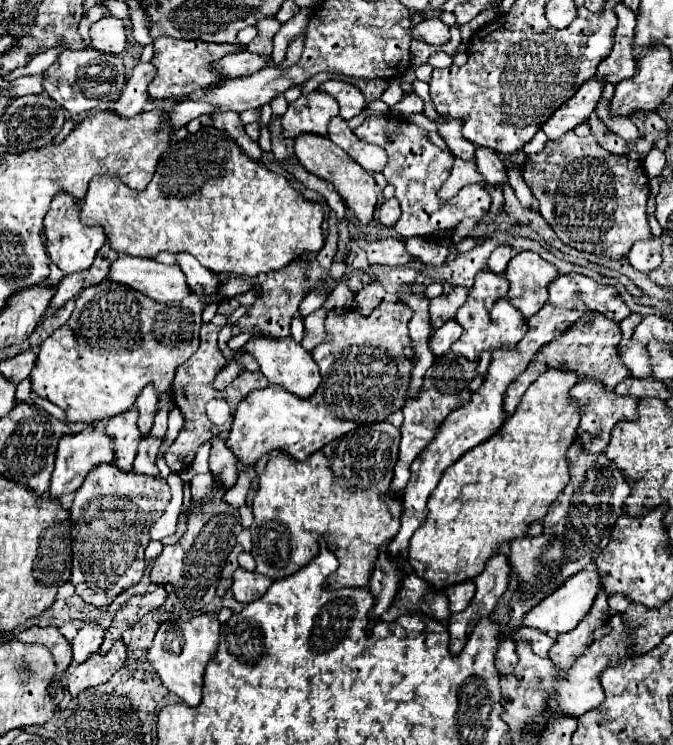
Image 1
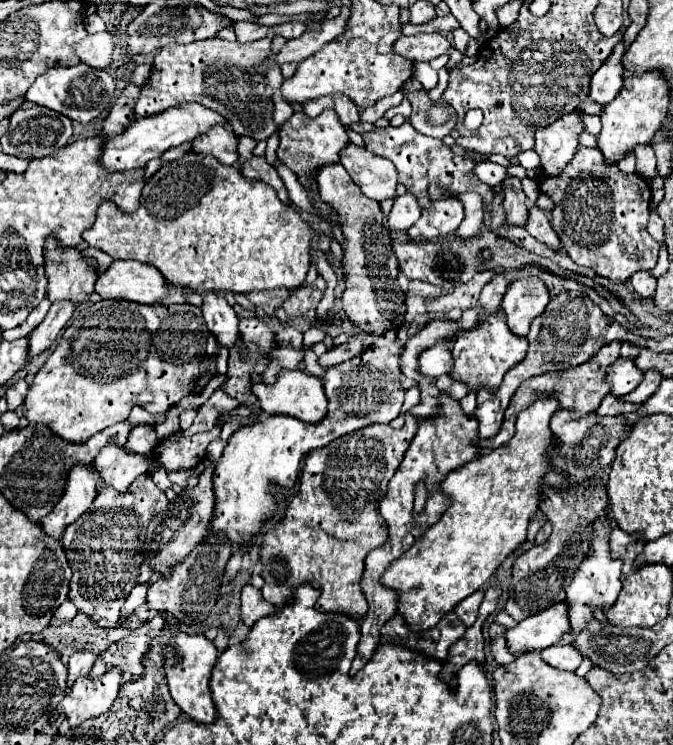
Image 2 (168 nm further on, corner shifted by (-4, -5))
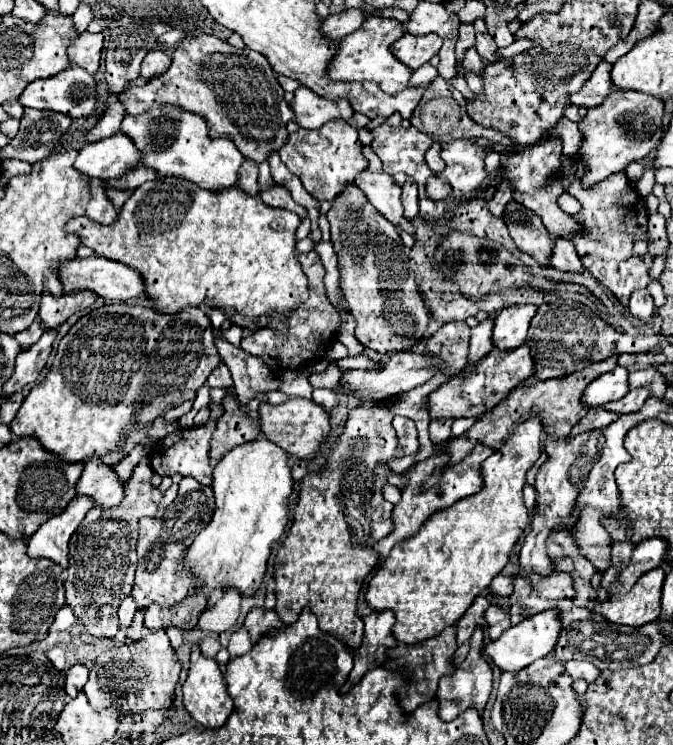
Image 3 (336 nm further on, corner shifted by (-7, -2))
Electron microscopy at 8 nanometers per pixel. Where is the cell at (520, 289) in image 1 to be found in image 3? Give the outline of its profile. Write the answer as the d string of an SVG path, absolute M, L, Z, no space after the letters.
M524 304L524 306L510 306L498 312L494 318L492 344L504 352L522 346L526 342L526 332L536 310L538 308L532 304Z

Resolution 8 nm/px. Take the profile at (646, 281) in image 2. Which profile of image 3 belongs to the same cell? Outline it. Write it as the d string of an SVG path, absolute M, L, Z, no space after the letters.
M646 288L642 290L636 290L632 296L630 296L630 304L628 304L628 310L632 314L632 318L640 320L642 324L646 324L652 314L654 314L654 302L652 302L652 296Z

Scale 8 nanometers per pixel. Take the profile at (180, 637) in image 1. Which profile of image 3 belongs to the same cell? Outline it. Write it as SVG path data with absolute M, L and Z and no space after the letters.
M194 646L192 648L192 656L190 656L190 670L188 670L188 678L186 682L182 684L182 694L184 694L184 706L188 710L188 714L200 722L204 728L220 728L226 724L228 716L232 714L234 710L234 704L232 704L232 698L230 694L226 692L226 682L224 682L224 676L216 664L216 660L212 658L204 658L200 654L200 648Z

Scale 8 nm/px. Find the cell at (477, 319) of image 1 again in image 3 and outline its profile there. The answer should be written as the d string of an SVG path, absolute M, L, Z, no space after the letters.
M526 344L516 348L516 350L510 350L510 352L502 352L502 350L494 348L476 366L472 366L466 372L460 372L448 384L444 384L438 390L428 394L430 420L478 418L484 412L492 410L496 404L500 404L508 396L508 392L512 392L522 380L530 378L532 374L534 374L534 362L532 362L532 356L530 356L530 348Z

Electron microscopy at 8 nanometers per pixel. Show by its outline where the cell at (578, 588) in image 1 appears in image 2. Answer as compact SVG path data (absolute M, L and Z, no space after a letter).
M565 601L551 605L549 609L531 615L517 623L513 629L507 629L505 639L509 643L509 649L519 655L531 649L545 649L555 643L559 643L569 629L569 605Z

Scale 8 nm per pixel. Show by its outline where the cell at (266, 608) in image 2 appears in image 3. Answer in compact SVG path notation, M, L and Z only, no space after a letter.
M252 608L244 620L244 628L248 630L252 644L256 644L264 634L270 634L270 630L282 628L282 622L274 610Z

